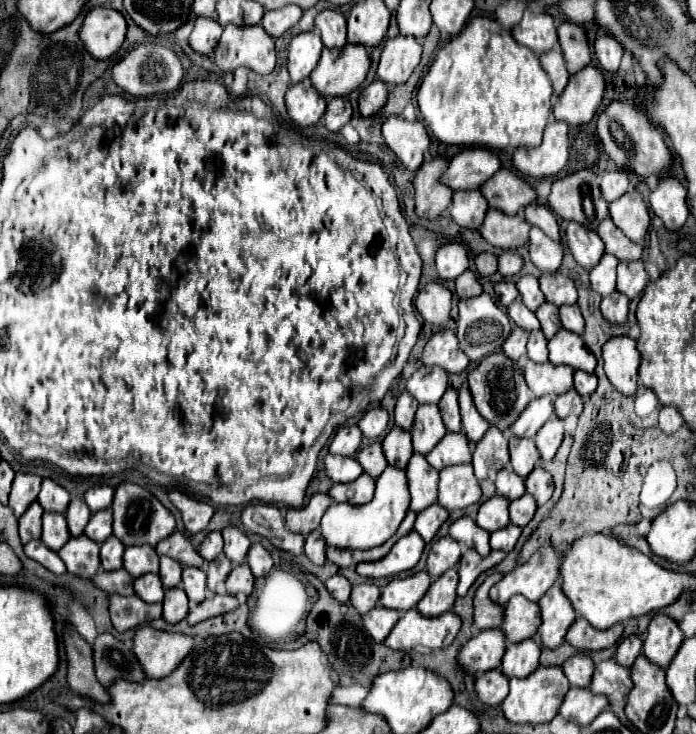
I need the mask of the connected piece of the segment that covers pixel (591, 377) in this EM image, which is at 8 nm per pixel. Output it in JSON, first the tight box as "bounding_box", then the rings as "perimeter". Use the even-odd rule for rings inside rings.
{"bounding_box":[575,370,597,396],"perimeter":[[[575,370],[575,390],[581,396],[593,394],[595,388],[597,388],[597,376],[595,374],[589,374],[589,372],[583,372],[583,370]]]}

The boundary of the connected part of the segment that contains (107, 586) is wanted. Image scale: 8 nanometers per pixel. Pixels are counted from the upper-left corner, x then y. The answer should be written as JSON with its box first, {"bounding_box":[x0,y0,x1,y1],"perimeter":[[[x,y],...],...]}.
{"bounding_box":[93,568,135,596],"perimeter":[[[125,568],[113,570],[113,572],[99,572],[93,576],[93,582],[97,588],[101,588],[109,594],[121,594],[121,596],[135,594],[133,592],[133,576],[129,572],[125,572]]]}

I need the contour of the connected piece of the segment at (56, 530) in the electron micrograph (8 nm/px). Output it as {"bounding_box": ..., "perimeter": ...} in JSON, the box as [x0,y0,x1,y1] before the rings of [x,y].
{"bounding_box":[41,512,71,550],"perimeter":[[[43,512],[43,534],[41,540],[45,546],[59,550],[67,540],[71,538],[69,528],[67,528],[67,520],[63,514],[59,512]]]}

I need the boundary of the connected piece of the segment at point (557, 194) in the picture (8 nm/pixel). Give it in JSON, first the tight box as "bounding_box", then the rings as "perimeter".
{"bounding_box":[549,170,609,228],"perimeter":[[[579,170],[555,180],[549,206],[563,220],[577,220],[587,228],[597,228],[609,216],[609,204],[603,200],[599,180],[591,170]]]}

